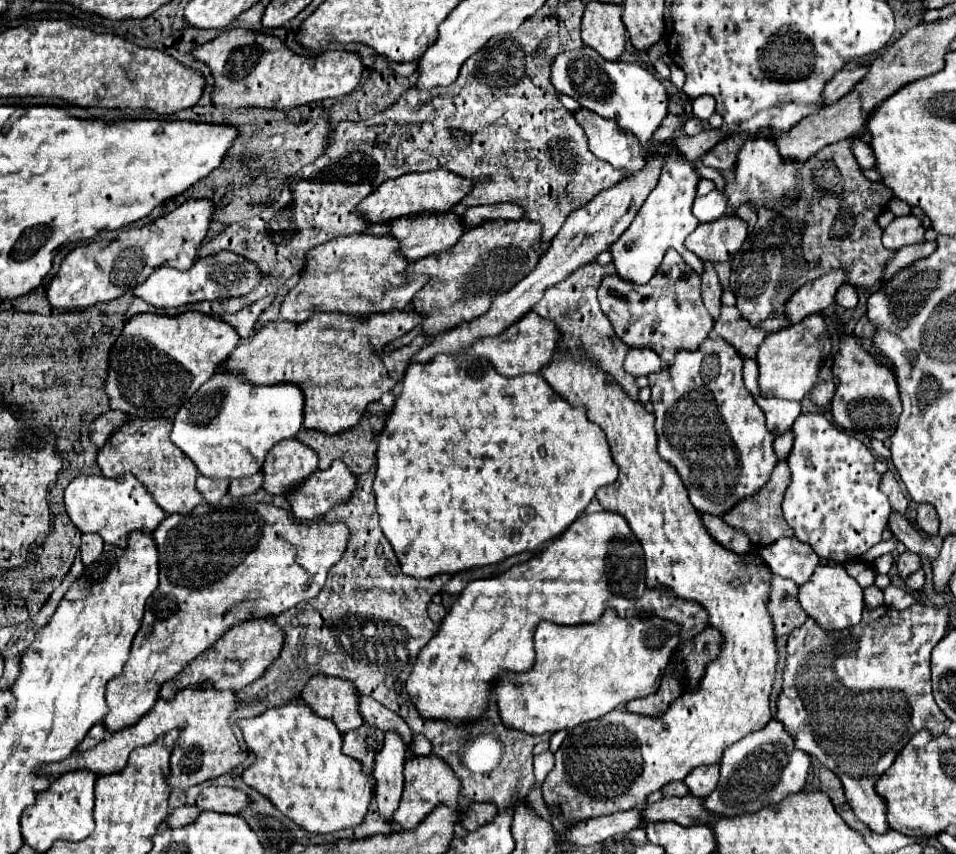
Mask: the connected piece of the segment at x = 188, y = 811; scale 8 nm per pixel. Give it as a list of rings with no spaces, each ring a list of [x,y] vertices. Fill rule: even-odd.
[[[179,807],[167,817],[167,823],[169,823],[169,827],[183,827],[183,825],[189,825],[191,821],[195,821],[195,817],[199,817],[199,813],[201,813],[199,807]]]

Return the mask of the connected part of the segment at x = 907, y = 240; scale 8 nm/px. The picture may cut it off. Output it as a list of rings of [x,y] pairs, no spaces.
[[[905,215],[895,217],[885,229],[883,229],[883,245],[887,249],[901,249],[905,245],[913,245],[917,241],[925,239],[925,227],[919,217]]]

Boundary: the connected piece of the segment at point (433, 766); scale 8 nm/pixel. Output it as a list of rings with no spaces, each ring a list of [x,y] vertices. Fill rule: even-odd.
[[[437,755],[429,757],[413,757],[405,761],[405,791],[399,809],[395,811],[395,825],[399,829],[413,829],[417,827],[437,805],[447,805],[457,809],[459,805],[459,791],[461,781],[453,773],[453,769],[439,759]]]

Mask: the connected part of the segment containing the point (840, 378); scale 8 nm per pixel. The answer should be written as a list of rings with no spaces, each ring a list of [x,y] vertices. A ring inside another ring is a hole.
[[[841,335],[839,353],[835,355],[835,361],[833,361],[833,373],[837,381],[837,391],[831,401],[835,423],[845,431],[865,433],[879,441],[889,439],[901,415],[901,399],[897,391],[897,381],[891,369],[877,363],[863,347],[859,347],[857,337]]]

